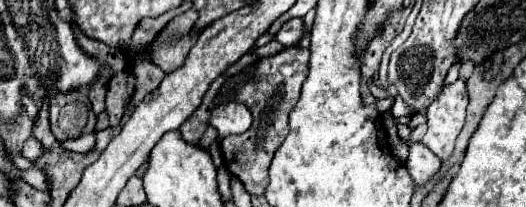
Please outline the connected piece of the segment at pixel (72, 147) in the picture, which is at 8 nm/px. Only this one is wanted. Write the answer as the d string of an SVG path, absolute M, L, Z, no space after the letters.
M95 133L83 135L77 139L66 140L62 142L65 150L76 153L87 153L94 148L96 143Z

